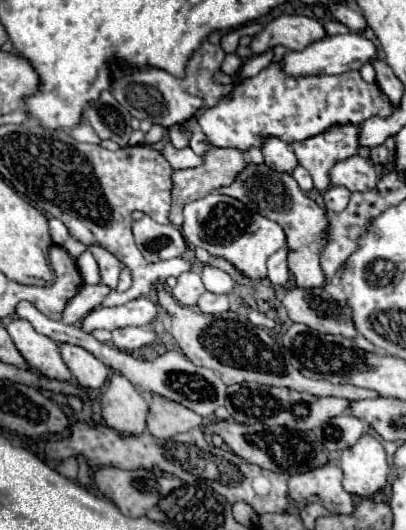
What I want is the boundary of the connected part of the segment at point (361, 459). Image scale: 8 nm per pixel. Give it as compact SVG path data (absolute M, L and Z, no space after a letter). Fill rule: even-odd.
M362 435L354 447L344 449L340 467L344 471L344 489L358 497L372 497L384 489L390 469L384 447L372 435Z

